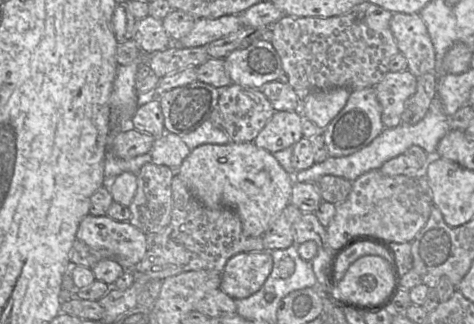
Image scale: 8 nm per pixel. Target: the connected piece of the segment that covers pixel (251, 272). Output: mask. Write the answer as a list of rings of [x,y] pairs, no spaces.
[[[271,251],[236,254],[221,274],[220,289],[233,299],[247,298],[260,290],[272,269]]]

